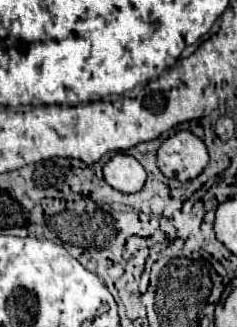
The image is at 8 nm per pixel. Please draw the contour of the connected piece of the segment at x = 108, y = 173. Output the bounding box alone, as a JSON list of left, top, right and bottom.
[103,153,147,193]

